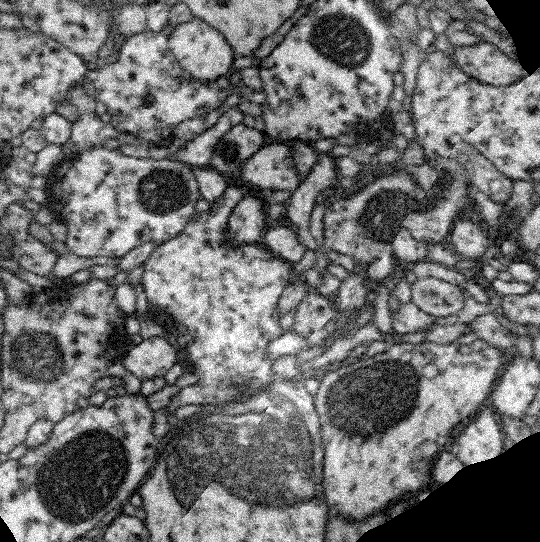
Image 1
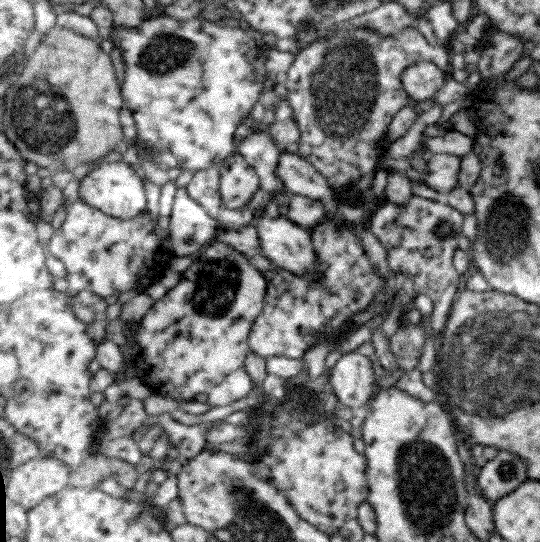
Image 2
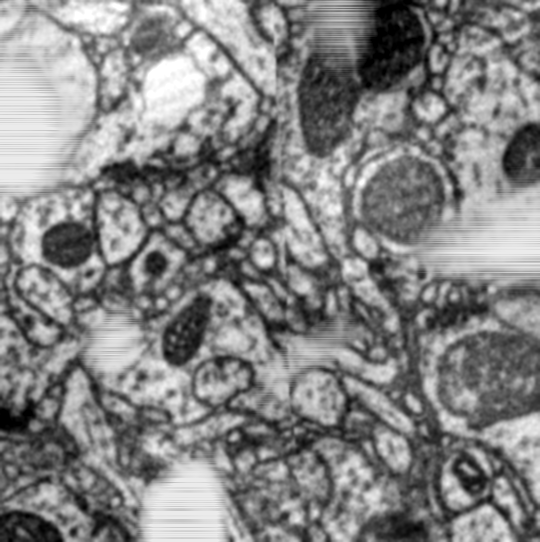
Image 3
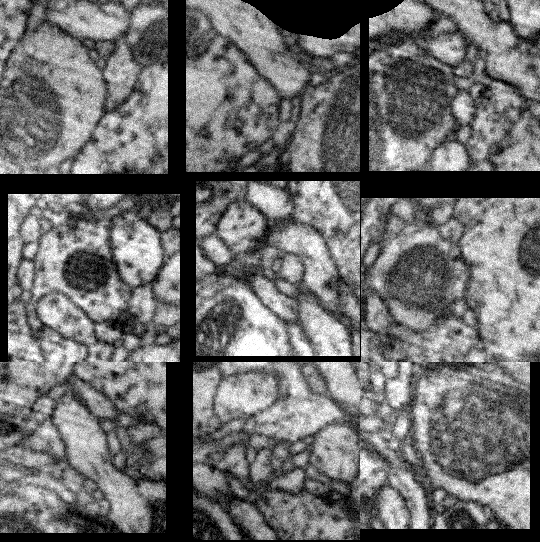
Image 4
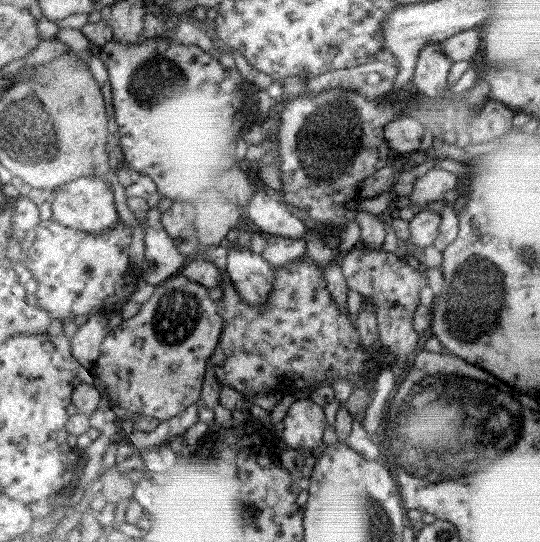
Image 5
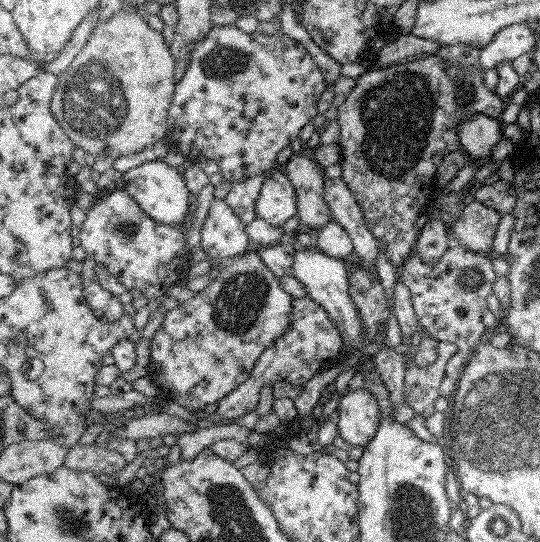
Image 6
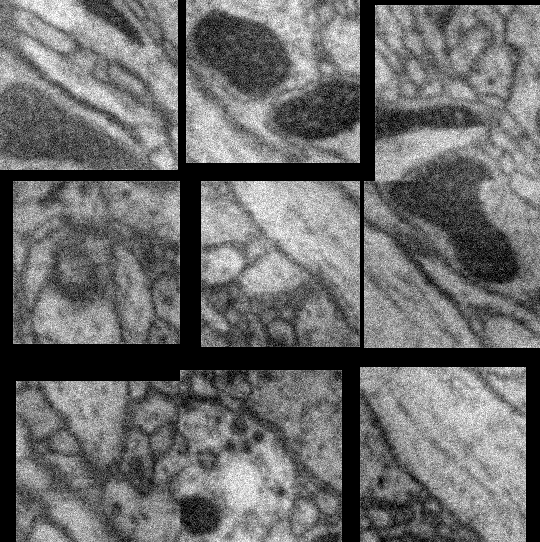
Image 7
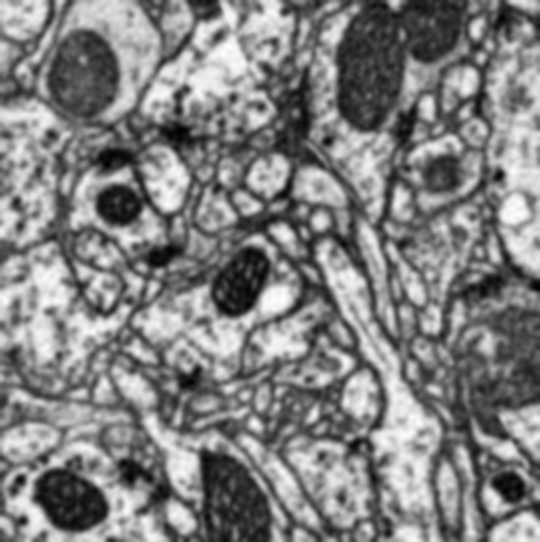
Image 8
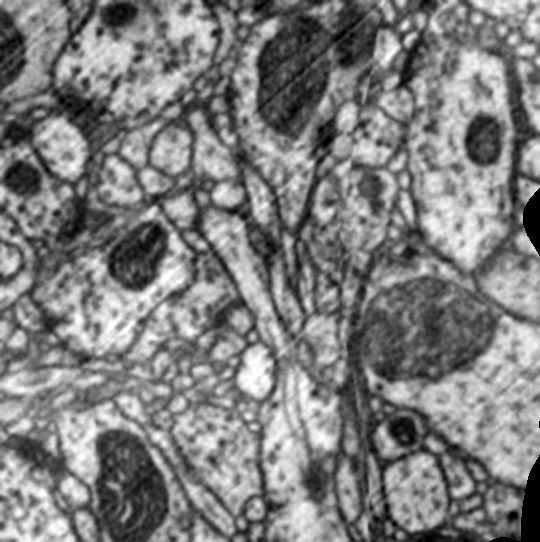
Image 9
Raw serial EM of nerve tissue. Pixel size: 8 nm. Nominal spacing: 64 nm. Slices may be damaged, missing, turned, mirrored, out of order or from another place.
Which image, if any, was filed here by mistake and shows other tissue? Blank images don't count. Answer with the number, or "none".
7

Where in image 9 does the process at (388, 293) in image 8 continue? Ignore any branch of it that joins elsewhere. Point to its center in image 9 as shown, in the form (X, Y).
(264, 209)

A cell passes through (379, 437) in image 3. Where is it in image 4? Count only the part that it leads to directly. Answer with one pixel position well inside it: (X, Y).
(392, 510)

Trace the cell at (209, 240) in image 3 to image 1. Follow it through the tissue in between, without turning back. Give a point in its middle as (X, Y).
(273, 167)

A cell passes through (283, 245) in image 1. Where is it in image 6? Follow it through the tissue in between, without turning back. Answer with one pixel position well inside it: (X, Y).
(334, 241)

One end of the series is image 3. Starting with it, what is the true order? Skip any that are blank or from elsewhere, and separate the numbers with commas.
3, 4, 8, 9, 6, 2, 5, 1

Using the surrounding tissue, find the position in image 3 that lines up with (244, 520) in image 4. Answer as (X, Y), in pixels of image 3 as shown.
(228, 506)

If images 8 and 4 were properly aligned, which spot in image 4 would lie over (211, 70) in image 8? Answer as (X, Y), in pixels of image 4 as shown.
(156, 117)

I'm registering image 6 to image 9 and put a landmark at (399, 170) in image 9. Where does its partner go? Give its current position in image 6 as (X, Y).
(500, 263)

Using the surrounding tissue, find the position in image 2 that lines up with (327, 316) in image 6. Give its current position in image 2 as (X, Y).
(307, 289)

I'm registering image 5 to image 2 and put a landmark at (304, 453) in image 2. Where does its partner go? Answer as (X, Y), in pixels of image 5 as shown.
(246, 494)

